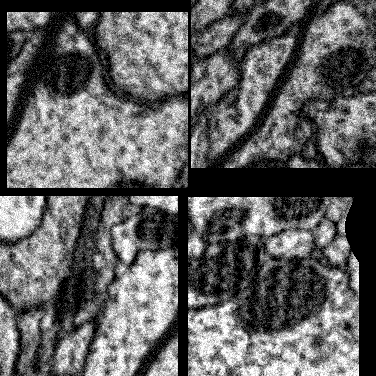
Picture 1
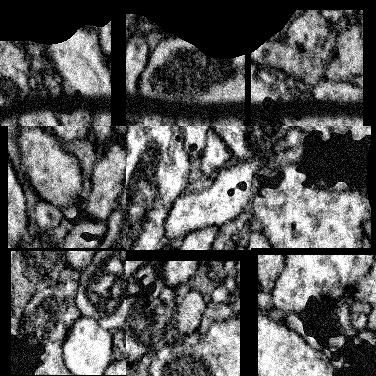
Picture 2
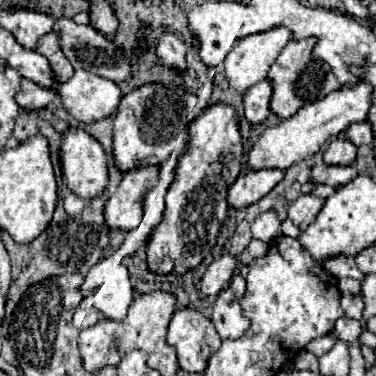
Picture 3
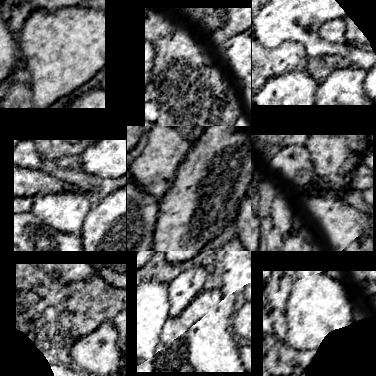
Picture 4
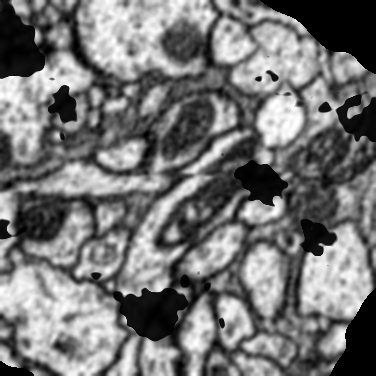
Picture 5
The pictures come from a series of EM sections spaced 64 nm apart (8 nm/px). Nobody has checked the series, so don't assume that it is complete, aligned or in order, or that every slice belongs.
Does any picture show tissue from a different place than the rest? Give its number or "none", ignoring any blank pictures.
1

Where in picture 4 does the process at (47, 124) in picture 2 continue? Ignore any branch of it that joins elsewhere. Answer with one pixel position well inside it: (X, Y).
(65, 210)

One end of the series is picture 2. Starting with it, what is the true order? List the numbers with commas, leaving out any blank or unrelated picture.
2, 5, 3, 4

